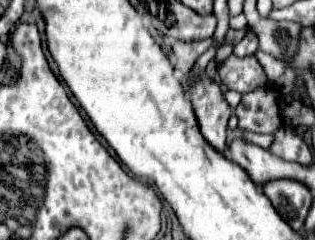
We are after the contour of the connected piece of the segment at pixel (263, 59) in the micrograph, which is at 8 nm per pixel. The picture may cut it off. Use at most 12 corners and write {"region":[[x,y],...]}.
{"region":[[264,51],[256,57],[270,81],[282,77],[284,61]]}

